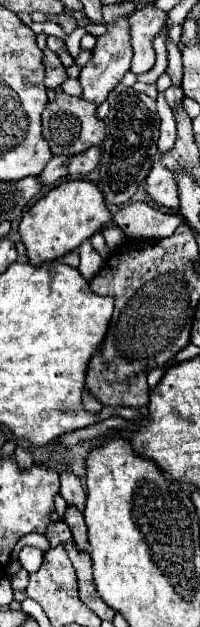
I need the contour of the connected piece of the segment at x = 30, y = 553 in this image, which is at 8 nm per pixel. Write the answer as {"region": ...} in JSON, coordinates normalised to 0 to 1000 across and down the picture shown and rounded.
{"region":[[[115,872],[95,879],[95,898],[145,914],[185,911],[205,904],[205,895],[215,895],[215,882],[195,876],[175,876],[175,872]]]}

